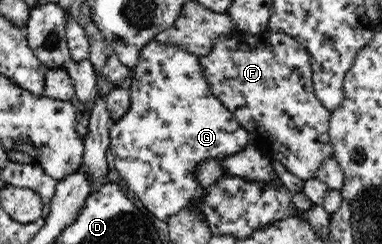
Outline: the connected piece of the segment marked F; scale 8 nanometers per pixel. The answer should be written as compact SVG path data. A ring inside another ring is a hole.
M237 29L214 40L213 50L199 62L214 96L240 121L248 131L249 142L266 158L276 159L290 173L306 180L316 176L323 160L333 156L329 140L331 112L315 95L310 56L297 40L284 32L247 34Z

